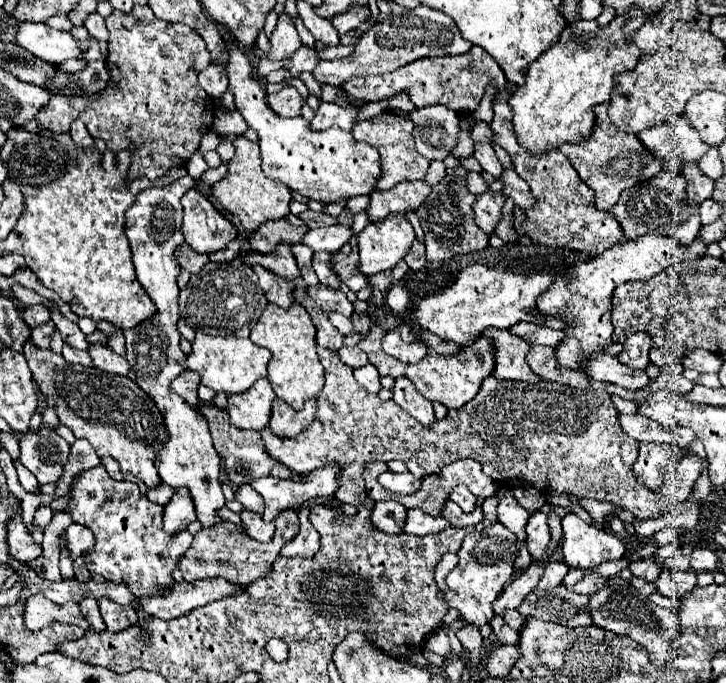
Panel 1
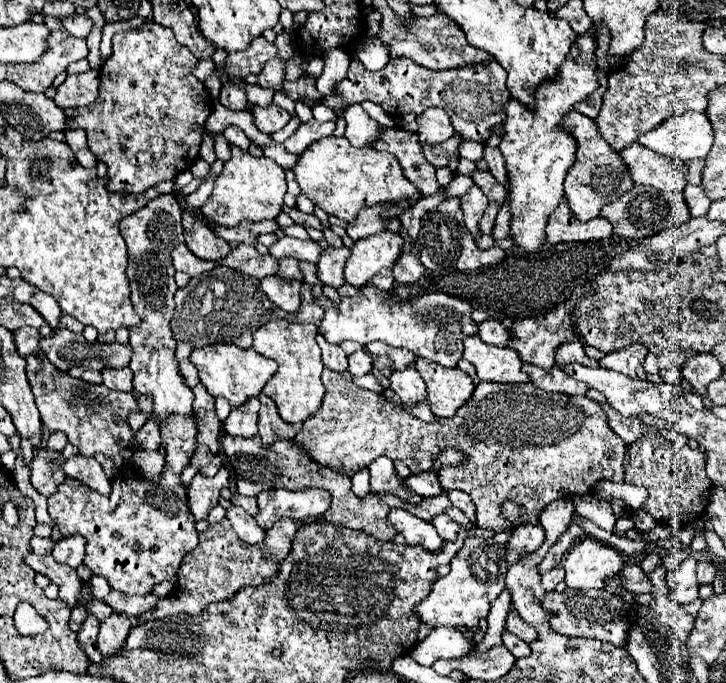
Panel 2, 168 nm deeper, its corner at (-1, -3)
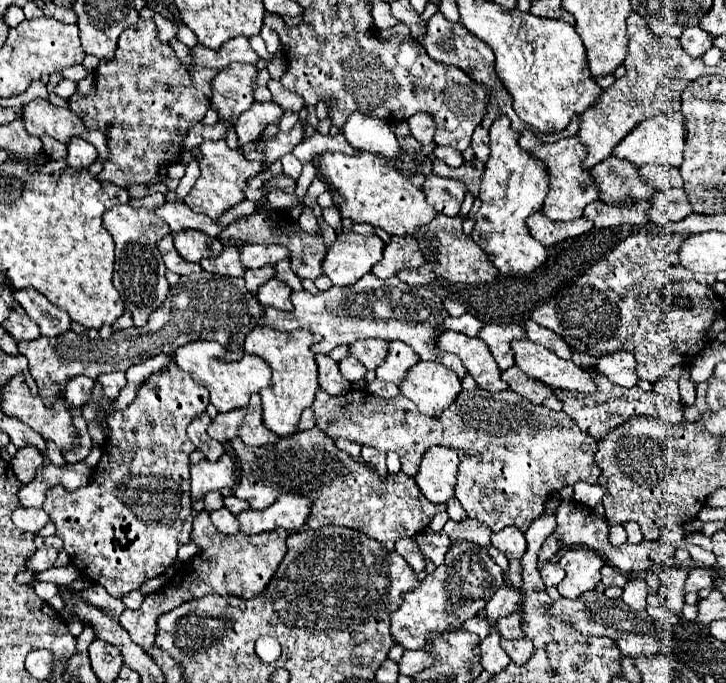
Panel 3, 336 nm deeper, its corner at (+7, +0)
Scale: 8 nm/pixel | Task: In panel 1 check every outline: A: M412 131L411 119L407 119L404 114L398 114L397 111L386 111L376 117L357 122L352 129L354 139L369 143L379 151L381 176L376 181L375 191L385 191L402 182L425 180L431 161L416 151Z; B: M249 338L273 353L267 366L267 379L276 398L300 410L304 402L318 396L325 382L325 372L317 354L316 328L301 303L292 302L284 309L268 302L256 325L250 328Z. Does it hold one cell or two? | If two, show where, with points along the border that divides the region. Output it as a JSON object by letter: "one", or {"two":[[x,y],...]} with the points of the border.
{"A":"one","B":"one"}

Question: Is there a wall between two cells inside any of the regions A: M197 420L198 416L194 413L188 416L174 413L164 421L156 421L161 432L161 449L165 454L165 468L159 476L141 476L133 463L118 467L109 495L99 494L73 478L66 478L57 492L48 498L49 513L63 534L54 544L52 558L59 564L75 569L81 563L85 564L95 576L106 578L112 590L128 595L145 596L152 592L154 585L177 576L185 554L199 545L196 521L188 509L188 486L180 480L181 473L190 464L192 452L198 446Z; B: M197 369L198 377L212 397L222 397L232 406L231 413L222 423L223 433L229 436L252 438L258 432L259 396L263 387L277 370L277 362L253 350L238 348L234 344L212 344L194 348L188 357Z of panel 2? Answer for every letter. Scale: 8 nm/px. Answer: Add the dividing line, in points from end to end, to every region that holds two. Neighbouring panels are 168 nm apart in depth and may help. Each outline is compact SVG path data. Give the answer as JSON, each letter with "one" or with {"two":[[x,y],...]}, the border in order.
{"A":{"two":[[63,537],[77,534],[85,541],[82,563]]},"B":{"two":[[258,397],[251,397],[245,403],[232,408]]}}

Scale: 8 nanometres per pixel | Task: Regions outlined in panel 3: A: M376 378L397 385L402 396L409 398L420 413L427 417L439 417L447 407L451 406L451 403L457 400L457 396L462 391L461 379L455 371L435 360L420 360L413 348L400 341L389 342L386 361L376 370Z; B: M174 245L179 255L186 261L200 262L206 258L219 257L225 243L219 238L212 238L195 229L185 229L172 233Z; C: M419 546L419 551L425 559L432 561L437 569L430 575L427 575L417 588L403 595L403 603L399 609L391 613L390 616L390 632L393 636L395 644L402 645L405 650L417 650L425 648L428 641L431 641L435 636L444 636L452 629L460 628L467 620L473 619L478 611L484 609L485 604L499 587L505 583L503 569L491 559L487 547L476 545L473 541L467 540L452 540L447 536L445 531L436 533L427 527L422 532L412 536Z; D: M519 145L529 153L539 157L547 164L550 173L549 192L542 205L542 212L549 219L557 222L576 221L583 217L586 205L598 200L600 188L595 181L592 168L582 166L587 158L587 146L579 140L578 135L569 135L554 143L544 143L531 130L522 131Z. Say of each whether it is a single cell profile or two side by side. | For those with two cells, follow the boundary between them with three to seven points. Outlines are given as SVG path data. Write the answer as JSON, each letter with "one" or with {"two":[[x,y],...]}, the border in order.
{"A":{"two":[[420,360],[406,373],[406,376],[397,385]]},"B":"one","C":{"two":[[452,540],[446,550],[444,561],[437,566]]},"D":"one"}

